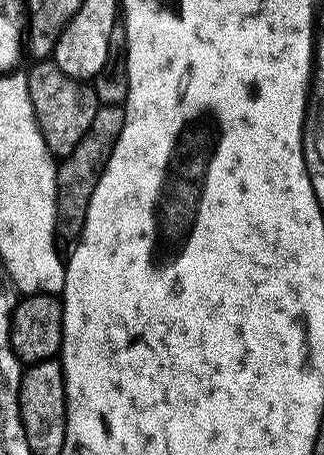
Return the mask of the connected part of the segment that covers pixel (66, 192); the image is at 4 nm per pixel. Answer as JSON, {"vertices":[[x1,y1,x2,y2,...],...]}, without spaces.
{"vertices":[[98,105,95,120,91,120,91,128,75,144,75,152,60,159,57,167,57,236,58,239,76,240,83,232,83,224,87,220,87,208,91,204,91,196,95,192,95,184,99,184,99,176,104,172,107,160,119,140,119,132,123,132,125,123,124,105]]}

